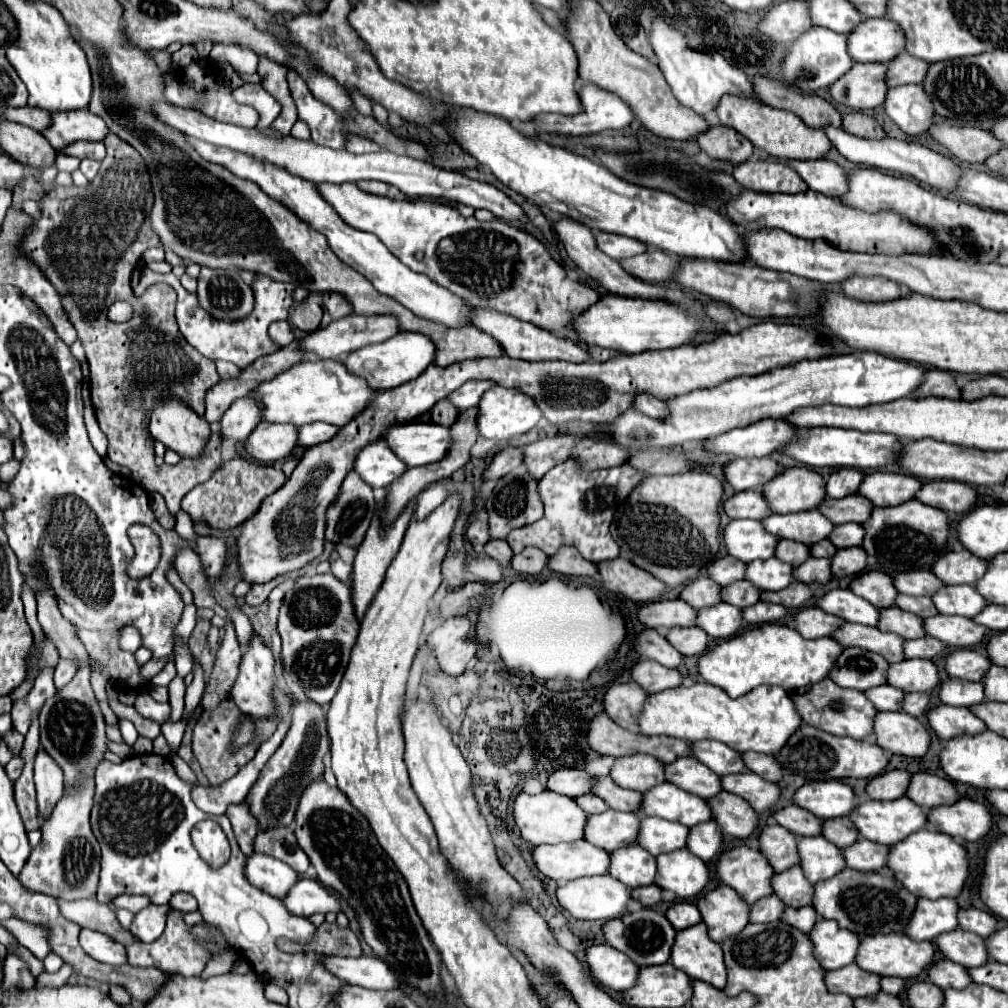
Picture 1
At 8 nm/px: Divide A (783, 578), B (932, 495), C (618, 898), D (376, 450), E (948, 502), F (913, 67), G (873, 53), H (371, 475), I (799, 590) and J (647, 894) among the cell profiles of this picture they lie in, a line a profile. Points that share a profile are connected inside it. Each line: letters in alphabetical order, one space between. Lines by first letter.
A
B E
C
D H
F
G
I
J

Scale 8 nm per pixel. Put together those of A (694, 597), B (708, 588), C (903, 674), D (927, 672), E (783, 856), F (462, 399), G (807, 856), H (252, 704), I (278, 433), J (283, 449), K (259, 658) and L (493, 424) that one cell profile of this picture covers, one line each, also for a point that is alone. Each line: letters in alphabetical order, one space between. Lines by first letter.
A B
C D
E
F
G
H K
I J
L

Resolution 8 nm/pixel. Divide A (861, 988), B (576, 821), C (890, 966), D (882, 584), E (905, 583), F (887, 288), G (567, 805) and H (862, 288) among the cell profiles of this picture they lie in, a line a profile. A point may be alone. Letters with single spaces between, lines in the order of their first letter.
A
B G
C
D
E
F H

